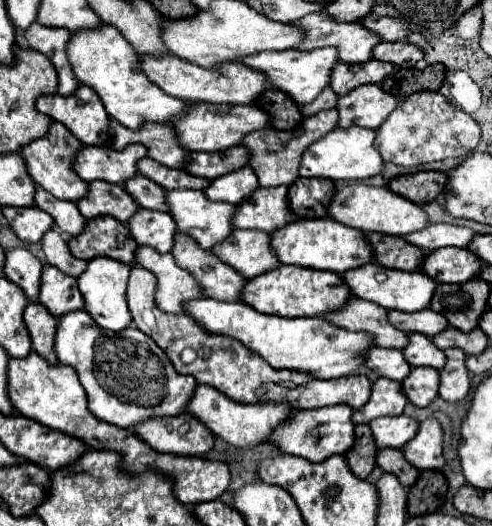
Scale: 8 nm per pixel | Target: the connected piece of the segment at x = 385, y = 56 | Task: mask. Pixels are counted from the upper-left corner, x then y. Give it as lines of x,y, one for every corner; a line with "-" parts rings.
379,42
373,48
373,58
381,62
391,62
399,68
415,68
423,60
423,52
409,42

